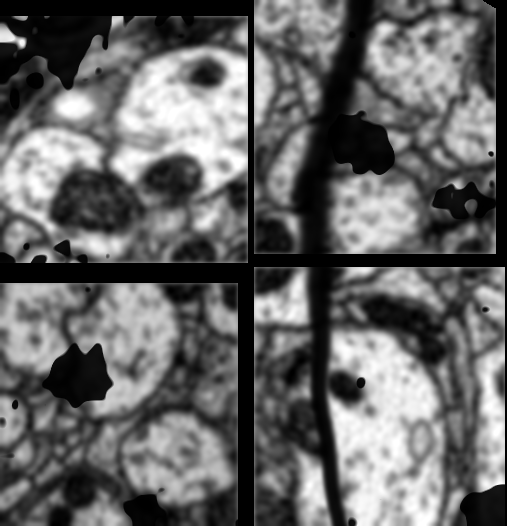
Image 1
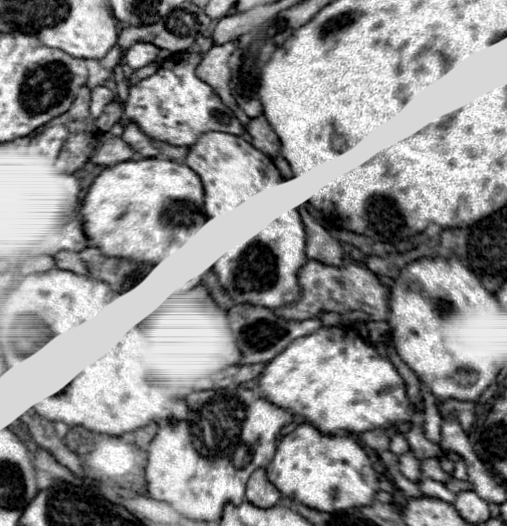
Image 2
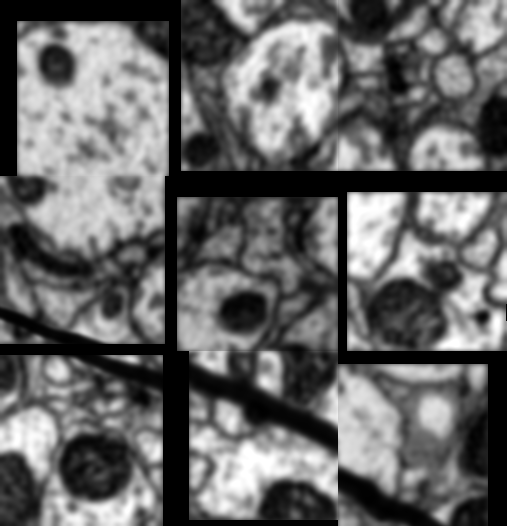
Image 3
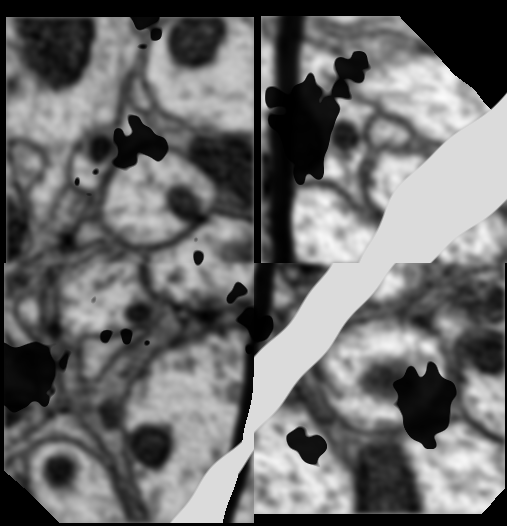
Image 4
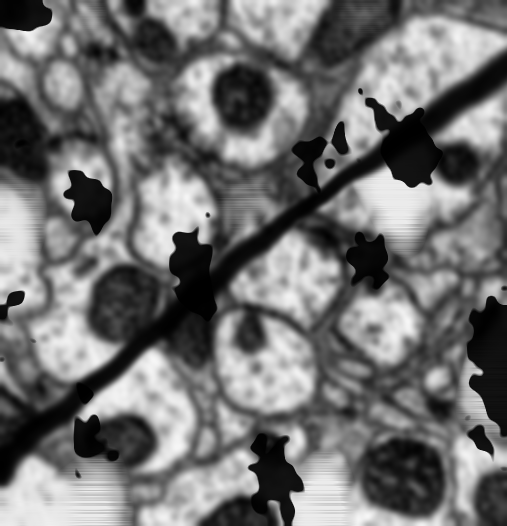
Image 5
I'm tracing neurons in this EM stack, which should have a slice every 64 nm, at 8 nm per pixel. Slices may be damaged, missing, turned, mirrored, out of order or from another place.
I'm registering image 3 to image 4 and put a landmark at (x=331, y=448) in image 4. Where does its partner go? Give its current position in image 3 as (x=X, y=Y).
(x=186, y=87)

